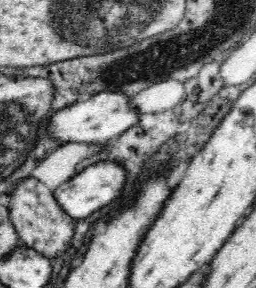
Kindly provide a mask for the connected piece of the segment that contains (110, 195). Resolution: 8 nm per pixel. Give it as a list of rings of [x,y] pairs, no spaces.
[[[94,163],[77,172],[69,181],[53,191],[59,208],[69,213],[75,221],[85,221],[93,212],[109,205],[123,193],[125,169],[119,163]]]

